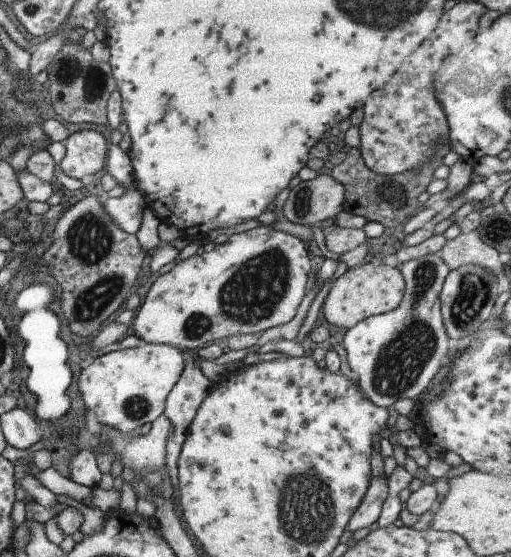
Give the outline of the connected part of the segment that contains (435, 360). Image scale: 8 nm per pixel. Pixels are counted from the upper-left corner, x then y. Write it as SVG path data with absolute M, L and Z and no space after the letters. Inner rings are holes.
M438 253L411 259L398 267L406 283L401 304L394 311L373 315L347 330L342 345L347 349L351 368L368 397L380 407L388 408L399 398L413 400L425 390L429 380L445 362L451 339L446 335L440 311L439 293L449 268Z

